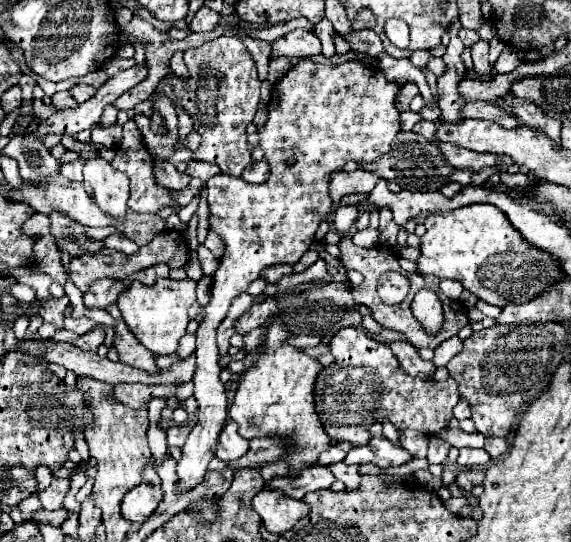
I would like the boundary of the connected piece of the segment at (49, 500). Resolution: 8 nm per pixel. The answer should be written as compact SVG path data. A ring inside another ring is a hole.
M54 479L54 483L44 493L40 493L42 507L44 509L62 509L64 497L70 491L70 483L72 483L70 479Z

